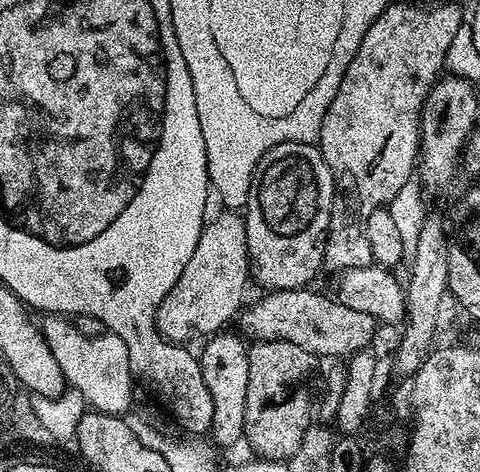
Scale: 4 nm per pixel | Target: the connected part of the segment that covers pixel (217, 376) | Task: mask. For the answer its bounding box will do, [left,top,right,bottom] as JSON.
[199,332,249,446]

